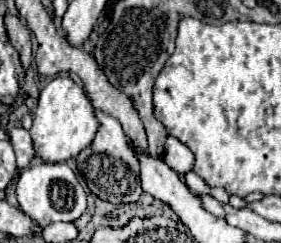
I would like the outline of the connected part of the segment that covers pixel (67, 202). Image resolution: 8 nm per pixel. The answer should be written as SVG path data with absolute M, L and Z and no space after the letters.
M36 163L24 169L16 181L16 197L20 209L40 227L54 221L76 221L86 209L86 193L66 163Z

